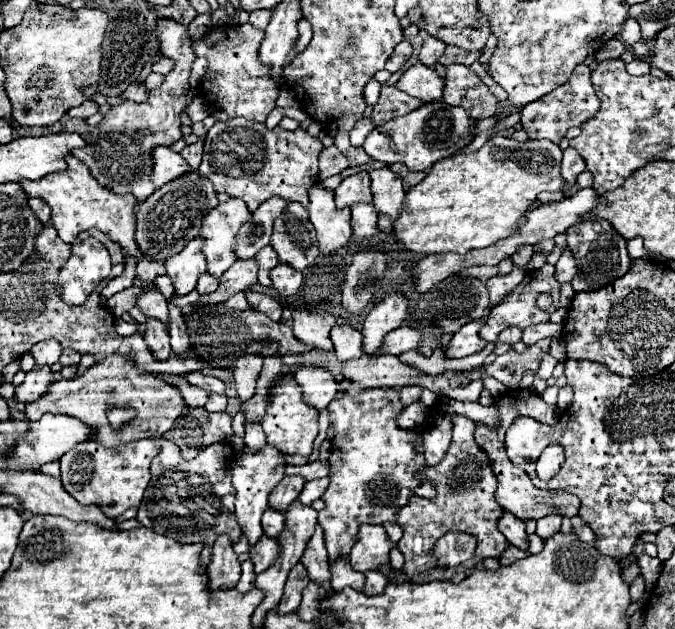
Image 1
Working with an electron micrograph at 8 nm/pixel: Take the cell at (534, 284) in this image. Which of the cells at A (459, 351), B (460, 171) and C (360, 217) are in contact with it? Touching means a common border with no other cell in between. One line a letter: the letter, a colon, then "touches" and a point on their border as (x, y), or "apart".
A: touches (481, 336)
B: apart
C: apart

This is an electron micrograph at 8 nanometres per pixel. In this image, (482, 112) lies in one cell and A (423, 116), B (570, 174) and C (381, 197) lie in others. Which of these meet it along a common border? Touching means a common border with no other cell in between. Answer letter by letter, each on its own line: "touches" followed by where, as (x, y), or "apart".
A: touches (460, 107)
B: apart
C: apart

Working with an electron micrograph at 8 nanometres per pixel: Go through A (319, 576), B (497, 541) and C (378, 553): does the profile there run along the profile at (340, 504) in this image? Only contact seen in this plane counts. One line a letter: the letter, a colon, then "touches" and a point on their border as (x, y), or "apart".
A: touches (324, 541)
B: touches (419, 495)
C: touches (371, 524)

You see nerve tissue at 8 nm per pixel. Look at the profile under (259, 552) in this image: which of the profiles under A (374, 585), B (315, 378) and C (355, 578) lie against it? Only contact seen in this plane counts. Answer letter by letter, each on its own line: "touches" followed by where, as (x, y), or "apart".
A: apart
B: apart
C: apart

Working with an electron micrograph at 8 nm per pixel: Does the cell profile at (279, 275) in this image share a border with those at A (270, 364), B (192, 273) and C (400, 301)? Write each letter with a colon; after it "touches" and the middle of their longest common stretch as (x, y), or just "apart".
A: apart
B: apart
C: apart

